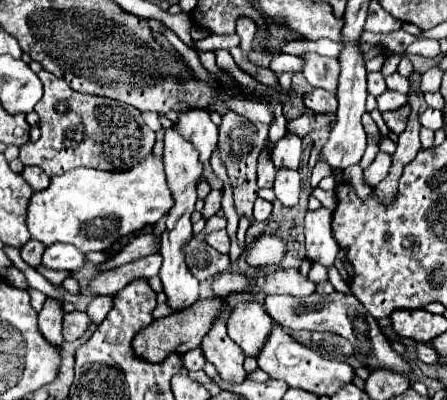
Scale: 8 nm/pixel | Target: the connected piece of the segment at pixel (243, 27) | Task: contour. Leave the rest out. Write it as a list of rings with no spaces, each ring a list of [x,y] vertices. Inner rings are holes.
[[[239,18],[237,20],[237,34],[239,34],[239,38],[241,38],[241,44],[239,44],[239,48],[243,50],[243,54],[245,56],[249,56],[255,48],[253,48],[253,40],[255,40],[255,36],[257,36],[257,24],[251,20],[251,18]]]

